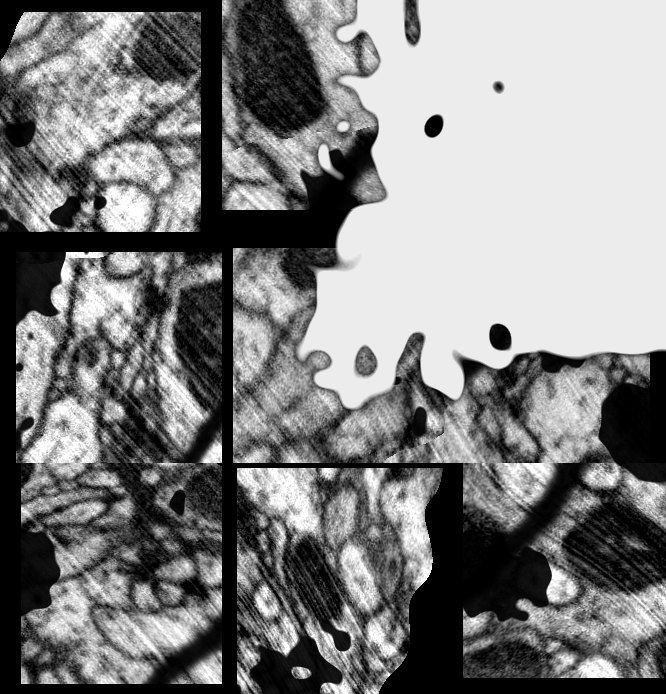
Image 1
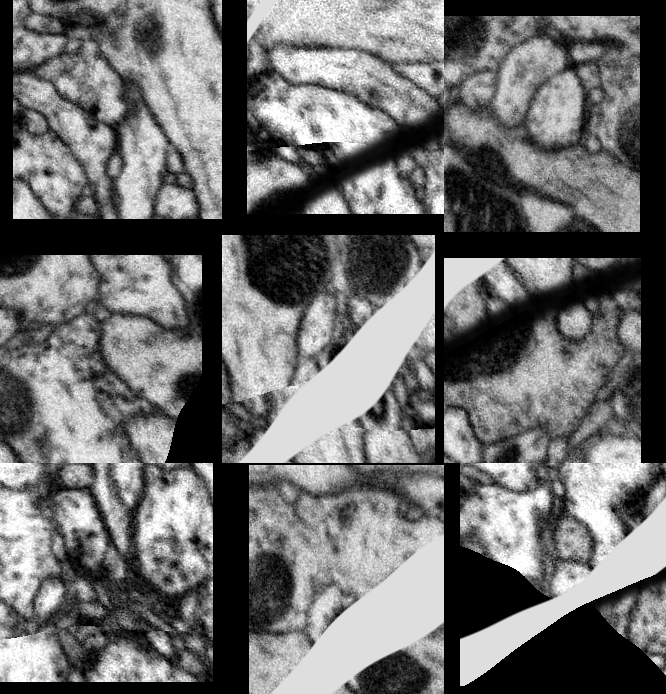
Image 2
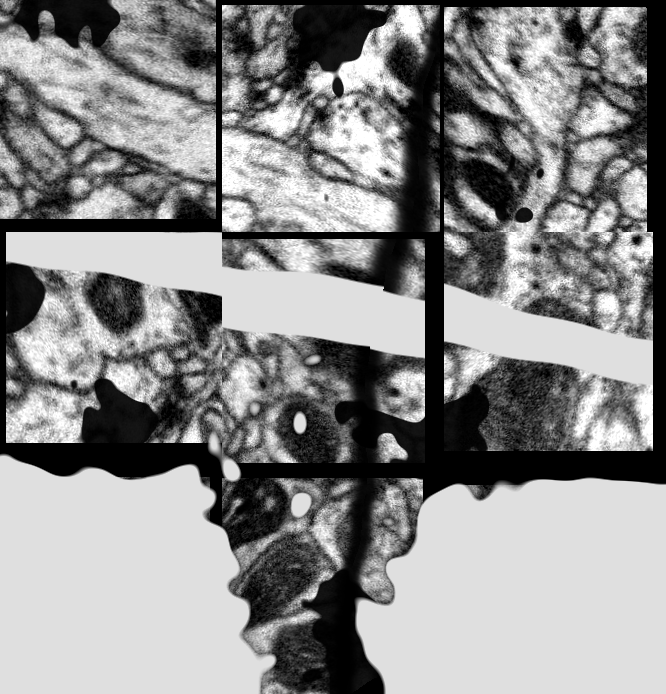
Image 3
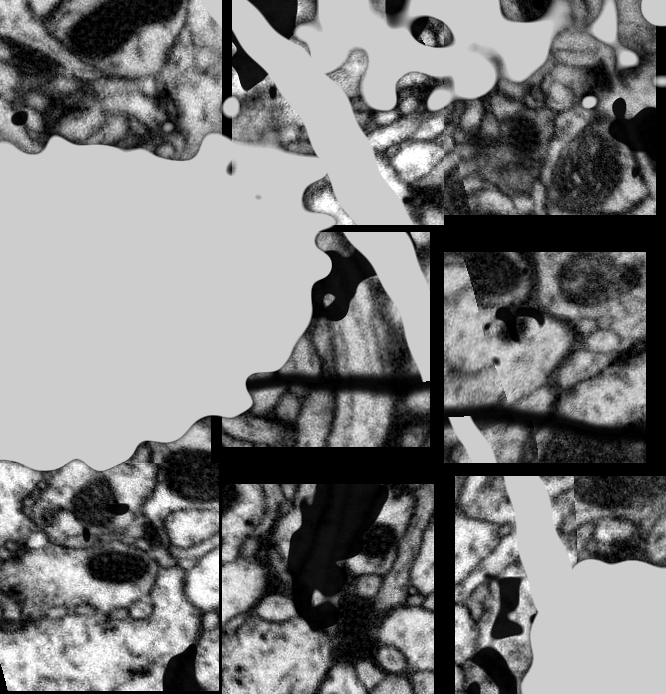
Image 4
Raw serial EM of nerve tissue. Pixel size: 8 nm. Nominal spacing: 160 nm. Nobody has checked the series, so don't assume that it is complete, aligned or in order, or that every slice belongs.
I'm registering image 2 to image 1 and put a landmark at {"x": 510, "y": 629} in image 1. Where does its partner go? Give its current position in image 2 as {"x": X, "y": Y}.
{"x": 607, "y": 355}

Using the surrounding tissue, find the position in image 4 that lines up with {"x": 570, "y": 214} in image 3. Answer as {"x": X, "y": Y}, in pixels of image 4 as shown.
{"x": 420, "y": 577}

